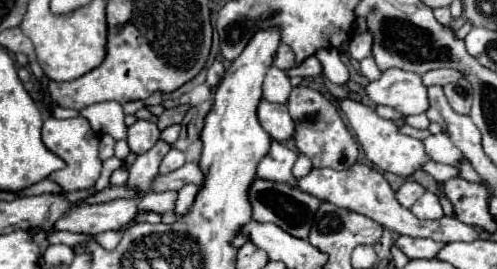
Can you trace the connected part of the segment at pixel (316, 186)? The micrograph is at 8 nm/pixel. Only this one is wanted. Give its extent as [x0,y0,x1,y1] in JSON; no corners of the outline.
[298,164,478,244]

